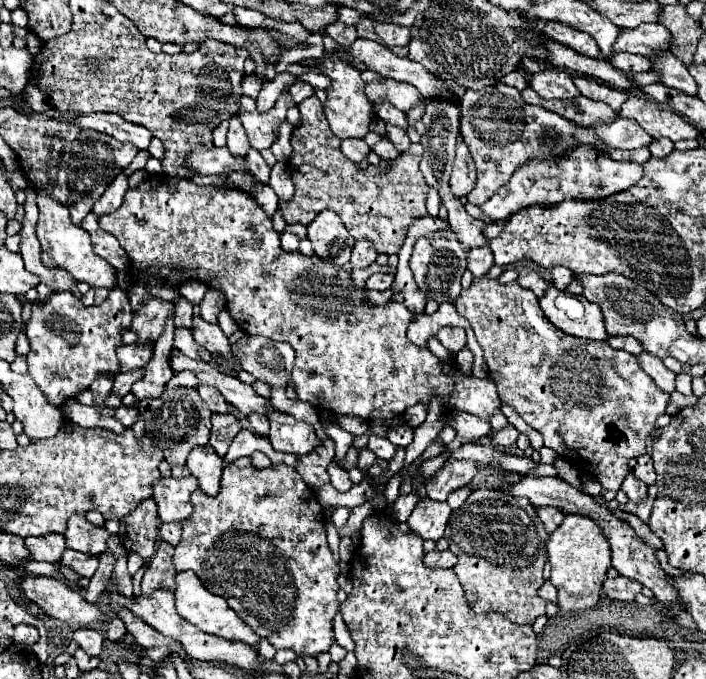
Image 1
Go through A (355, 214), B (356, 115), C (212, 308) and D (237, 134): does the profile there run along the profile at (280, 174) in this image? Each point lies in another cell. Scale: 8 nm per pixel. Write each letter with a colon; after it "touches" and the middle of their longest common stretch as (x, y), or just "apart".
A: touches (291, 181)
B: apart
C: apart
D: apart

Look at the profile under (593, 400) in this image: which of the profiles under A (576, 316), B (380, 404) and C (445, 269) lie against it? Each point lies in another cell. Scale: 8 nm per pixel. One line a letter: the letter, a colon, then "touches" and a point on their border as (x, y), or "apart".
A: touches (564, 331)
B: touches (496, 389)
C: touches (458, 296)

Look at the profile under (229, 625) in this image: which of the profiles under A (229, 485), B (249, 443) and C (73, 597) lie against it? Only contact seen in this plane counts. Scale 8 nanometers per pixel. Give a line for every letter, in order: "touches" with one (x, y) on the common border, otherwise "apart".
A: touches (221, 597)
B: apart
C: apart

